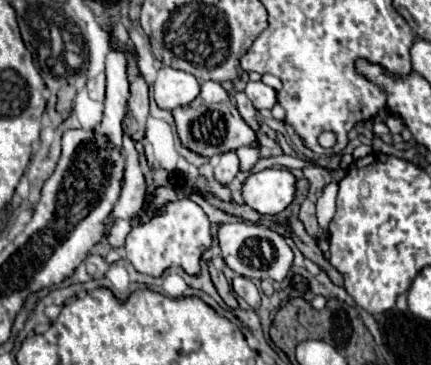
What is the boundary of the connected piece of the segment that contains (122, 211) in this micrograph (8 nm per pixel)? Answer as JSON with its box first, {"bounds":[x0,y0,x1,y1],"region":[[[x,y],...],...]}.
{"bounds":[110,136,146,218],"region":[[[126,136],[124,140],[126,150],[126,182],[122,188],[122,194],[118,202],[114,204],[110,218],[136,218],[146,202],[146,180],[144,172],[138,166],[138,152],[134,148],[134,142]]]}

